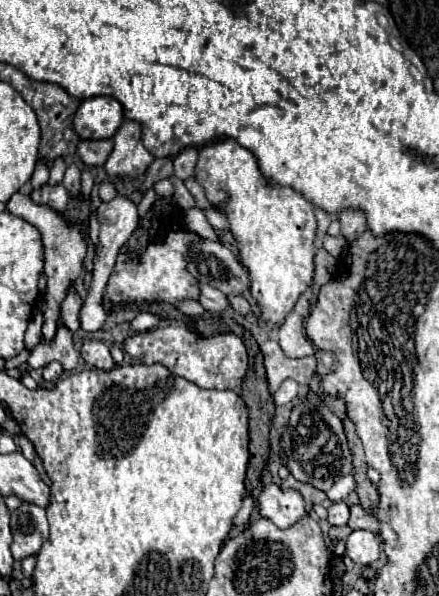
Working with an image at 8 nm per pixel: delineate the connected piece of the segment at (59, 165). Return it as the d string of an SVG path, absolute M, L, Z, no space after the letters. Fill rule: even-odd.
M59 156L59 158L53 162L53 166L51 166L51 178L49 178L49 184L57 184L57 182L61 182L61 180L63 180L63 172L65 172L65 168L67 168L65 158Z

